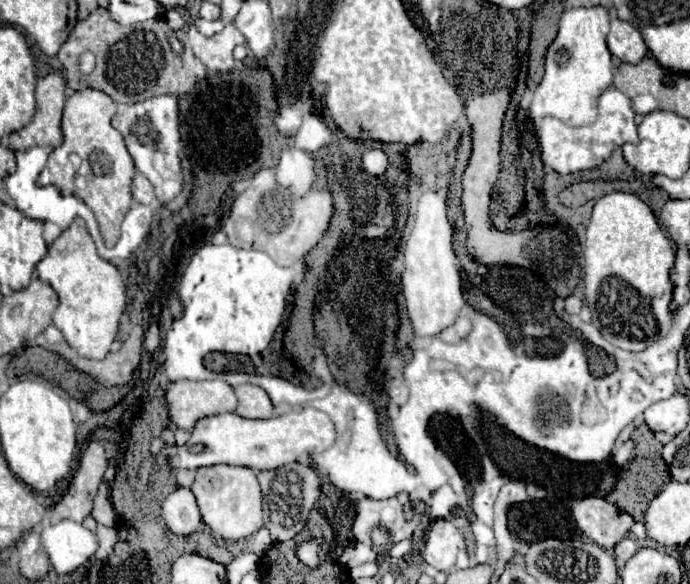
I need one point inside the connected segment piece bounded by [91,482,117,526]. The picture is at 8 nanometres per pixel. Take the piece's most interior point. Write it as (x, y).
(103, 512)

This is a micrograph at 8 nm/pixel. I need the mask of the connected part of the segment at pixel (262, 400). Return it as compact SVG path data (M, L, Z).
M243 384L235 388L235 394L239 400L235 414L243 418L271 418L273 416L273 404L269 396L265 394L265 390L261 390L259 386Z

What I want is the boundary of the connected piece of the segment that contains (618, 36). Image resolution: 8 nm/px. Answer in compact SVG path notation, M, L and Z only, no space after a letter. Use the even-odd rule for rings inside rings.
M611 6L611 32L607 36L607 46L613 56L621 62L639 64L647 54L647 44L641 38L641 32L633 28L629 22L617 18L617 10Z

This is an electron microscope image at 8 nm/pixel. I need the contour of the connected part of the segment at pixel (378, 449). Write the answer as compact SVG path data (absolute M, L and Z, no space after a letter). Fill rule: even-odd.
M337 384L327 398L315 400L311 406L327 412L337 428L335 444L321 454L313 454L313 462L319 470L327 472L329 480L339 490L355 496L373 498L373 500L385 500L397 496L399 492L411 494L415 490L417 486L413 482L415 474L411 474L403 462L399 462L395 456L389 454L379 432L377 412L365 396L353 394L347 386Z

